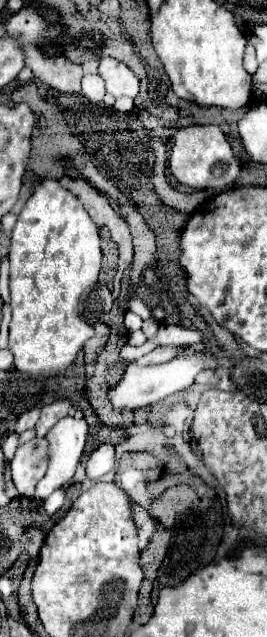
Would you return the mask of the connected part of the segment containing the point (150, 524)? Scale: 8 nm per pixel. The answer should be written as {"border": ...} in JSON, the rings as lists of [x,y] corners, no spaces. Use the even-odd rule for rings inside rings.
{"border":[[[132,503],[134,505],[134,521],[136,521],[136,527],[138,527],[138,549],[141,552],[146,549],[146,545],[150,543],[150,539],[156,535],[158,527],[156,527],[156,521],[146,513],[146,509],[142,509],[138,503]]]}

